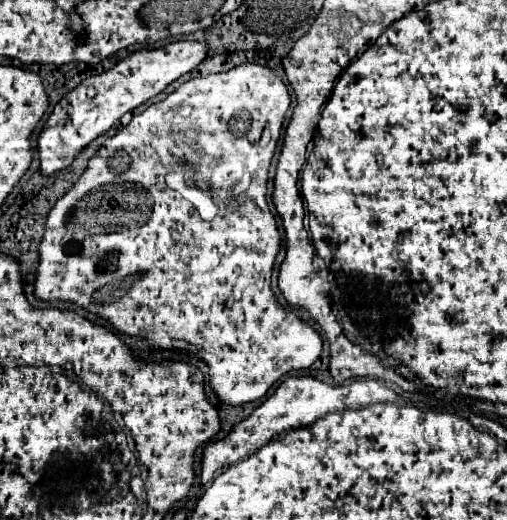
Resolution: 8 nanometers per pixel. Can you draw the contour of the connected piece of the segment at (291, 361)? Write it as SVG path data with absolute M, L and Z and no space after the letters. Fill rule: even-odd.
M242 63L232 67L226 73L216 73L216 75L206 75L206 77L194 77L190 81L186 81L184 85L180 85L174 93L170 93L164 101L160 103L152 103L142 115L136 115L128 127L124 127L122 131L118 131L114 137L106 139L102 143L102 147L98 149L98 153L88 161L86 171L80 175L80 179L72 185L72 189L60 197L54 207L48 213L46 219L46 231L44 237L40 241L38 253L38 267L36 267L36 281L34 281L34 295L42 301L70 301L76 303L78 307L108 319L108 323L118 329L120 333L132 335L132 337L146 337L148 339L148 349L150 351L172 351L174 345L178 341L186 341L190 347L190 351L194 349L196 357L202 359L208 369L210 369L210 387L212 391L218 395L218 399L226 405L242 405L242 403L250 403L256 399L262 399L268 389L286 373L294 371L294 369L306 369L310 367L322 351L322 337L320 333L310 327L308 323L304 323L298 315L286 311L278 299L274 297L272 289L270 289L270 275L272 275L272 267L276 261L276 255L280 251L280 243L282 237L278 233L276 227L276 219L272 211L270 211L267 200L267 179L268 168L280 137L280 129L284 123L284 113L290 107L290 93L288 87L280 81L280 77L268 67L268 65L260 65L260 63ZM170 154L174 157L176 166L178 161L186 161L188 171L194 169L194 183L202 189L210 189L214 195L230 195L236 197L238 193L248 193L246 203L236 211L236 213L228 213L224 211L226 201L216 201L216 205L220 207L218 215L212 221L204 221L198 215L190 217L190 201L186 201L178 191L168 189L164 177L168 171L162 164L161 157ZM245 178L251 178L249 185L245 184Z

